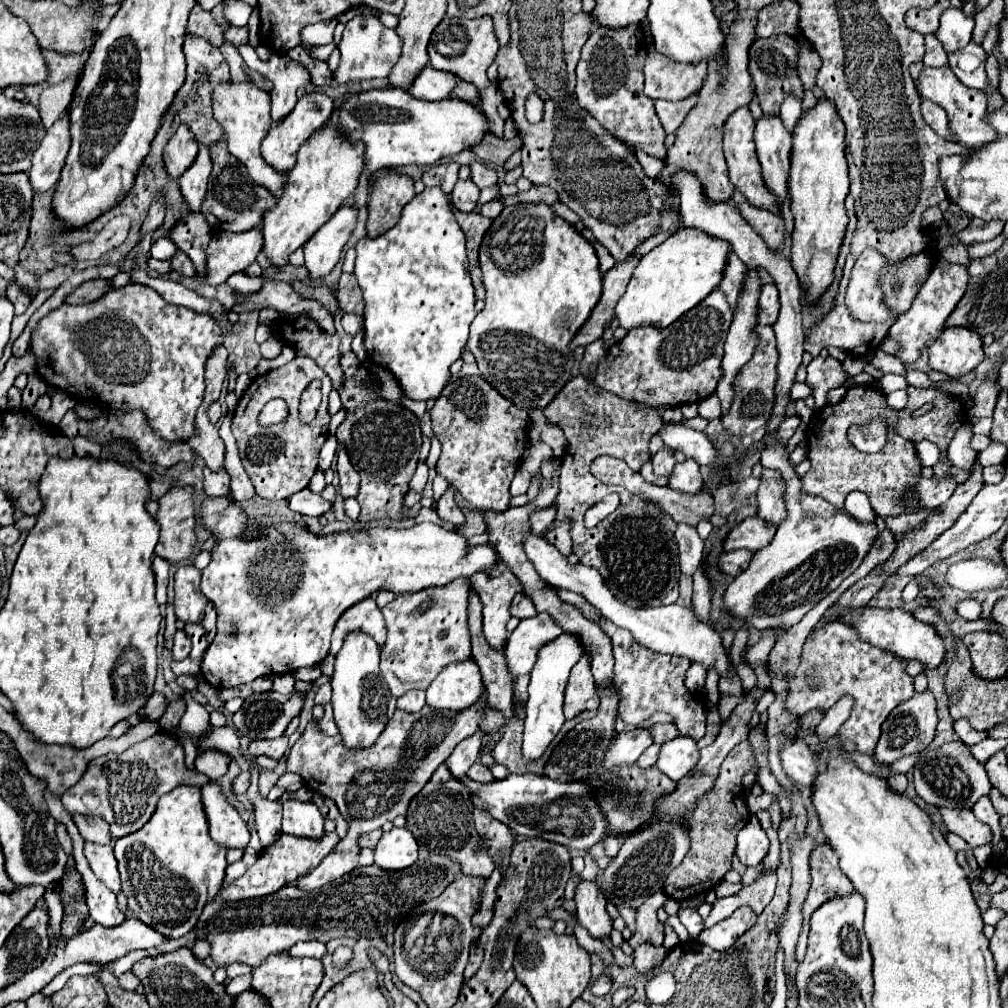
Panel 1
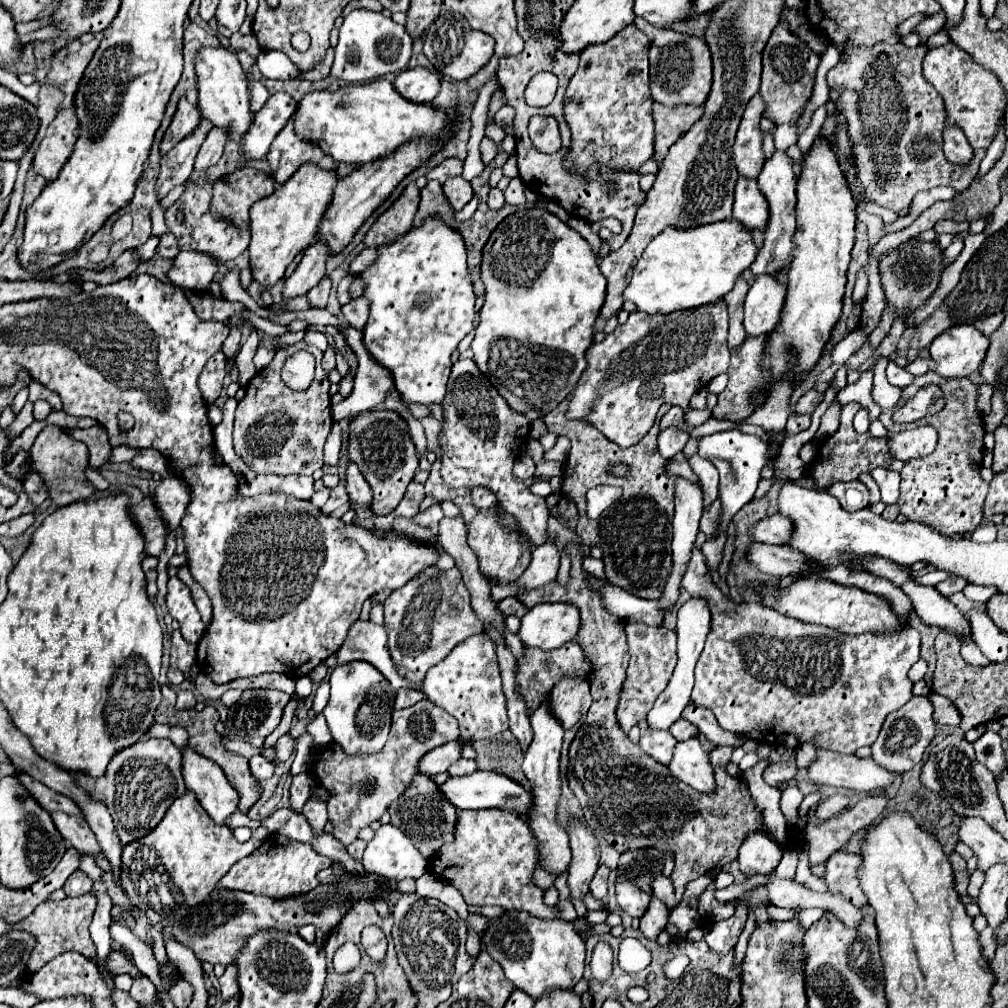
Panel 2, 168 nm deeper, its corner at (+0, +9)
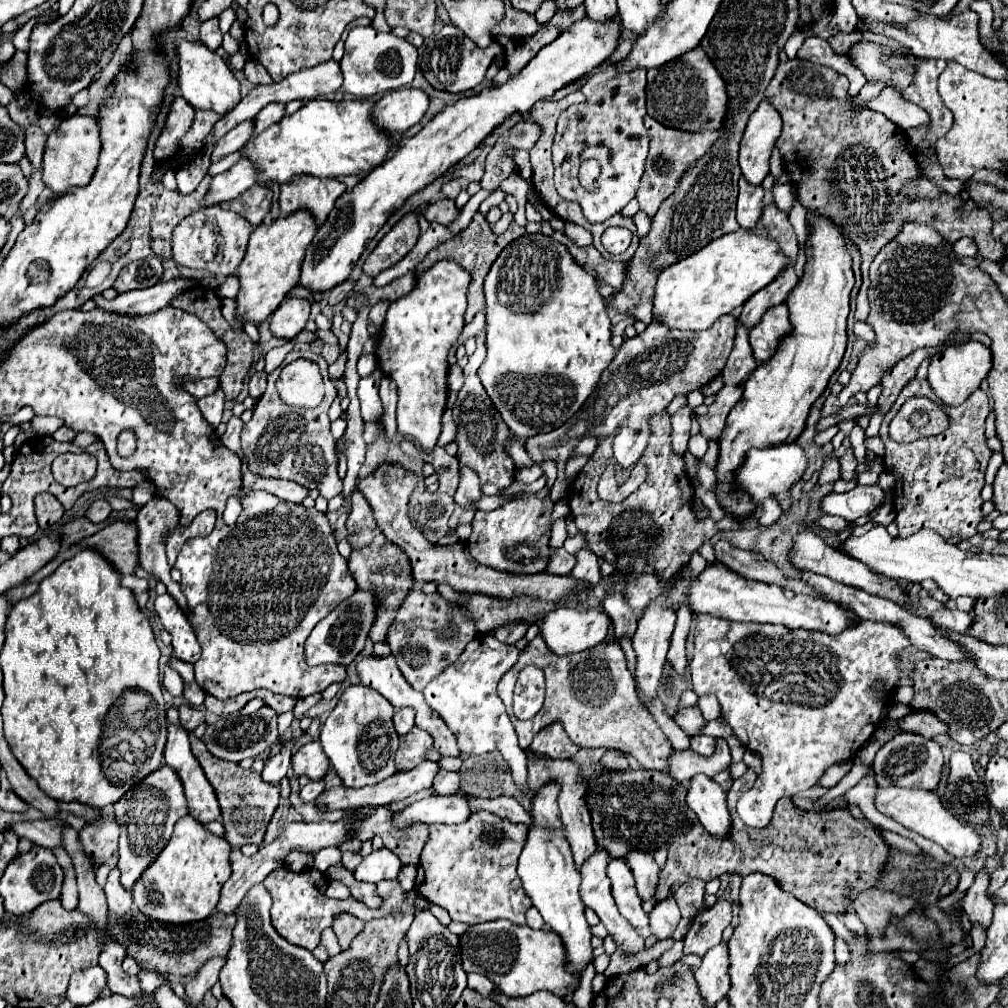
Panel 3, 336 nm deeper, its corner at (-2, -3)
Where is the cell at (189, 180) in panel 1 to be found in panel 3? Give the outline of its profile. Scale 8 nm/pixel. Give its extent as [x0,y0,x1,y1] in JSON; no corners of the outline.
[212,120,254,162]

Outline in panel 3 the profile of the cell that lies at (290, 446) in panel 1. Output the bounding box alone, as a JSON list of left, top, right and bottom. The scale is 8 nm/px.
[242,350,342,500]

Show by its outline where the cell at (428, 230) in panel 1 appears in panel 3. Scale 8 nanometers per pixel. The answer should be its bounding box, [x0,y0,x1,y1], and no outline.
[378,260,470,454]

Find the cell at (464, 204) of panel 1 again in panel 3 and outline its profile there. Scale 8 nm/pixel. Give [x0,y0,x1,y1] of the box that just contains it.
[424,198,452,226]

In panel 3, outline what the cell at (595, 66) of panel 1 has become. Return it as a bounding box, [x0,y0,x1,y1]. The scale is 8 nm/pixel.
[552,64,648,224]

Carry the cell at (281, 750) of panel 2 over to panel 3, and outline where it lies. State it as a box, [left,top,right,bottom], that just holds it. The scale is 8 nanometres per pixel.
[292,742,330,780]

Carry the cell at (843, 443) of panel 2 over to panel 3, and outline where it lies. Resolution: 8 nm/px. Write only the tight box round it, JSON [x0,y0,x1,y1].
[840,448,858,480]

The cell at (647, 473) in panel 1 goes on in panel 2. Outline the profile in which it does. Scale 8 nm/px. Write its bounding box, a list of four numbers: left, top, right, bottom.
[665,452,700,484]

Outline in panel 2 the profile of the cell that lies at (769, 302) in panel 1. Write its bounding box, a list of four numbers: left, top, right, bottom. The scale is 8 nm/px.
[744,276,786,336]

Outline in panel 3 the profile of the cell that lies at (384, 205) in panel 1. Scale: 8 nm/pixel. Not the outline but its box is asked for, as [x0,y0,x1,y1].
[362,212,420,278]

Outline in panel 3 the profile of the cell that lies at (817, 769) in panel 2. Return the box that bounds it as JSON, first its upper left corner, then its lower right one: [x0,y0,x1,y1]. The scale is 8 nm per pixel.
[876,788,982,858]

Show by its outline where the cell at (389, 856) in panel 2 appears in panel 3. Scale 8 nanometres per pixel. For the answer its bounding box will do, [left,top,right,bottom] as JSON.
[354,848,402,884]

